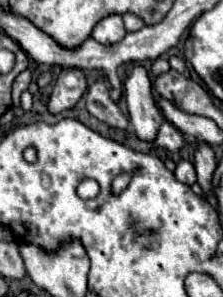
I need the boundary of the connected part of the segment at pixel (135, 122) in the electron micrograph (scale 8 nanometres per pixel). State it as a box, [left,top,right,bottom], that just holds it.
[123,65,163,141]

